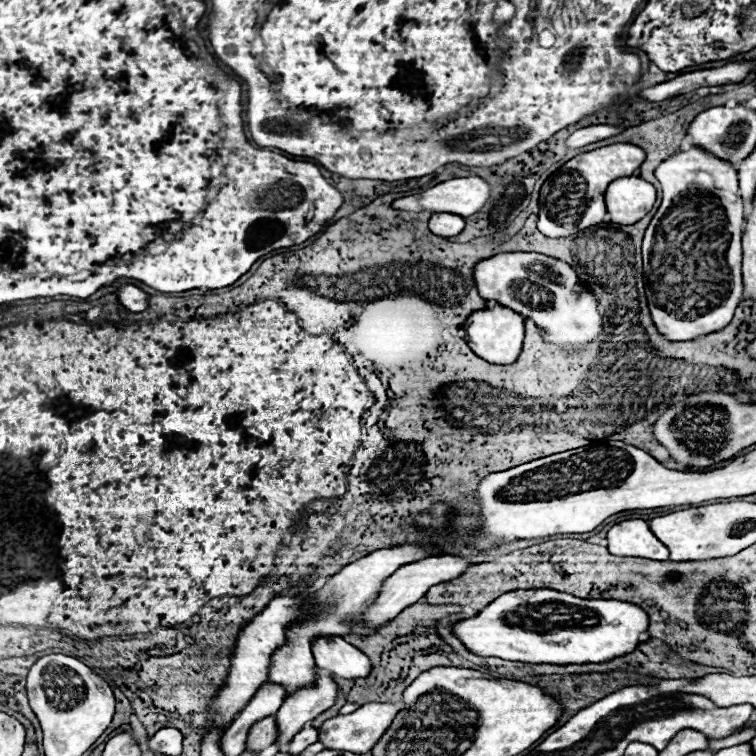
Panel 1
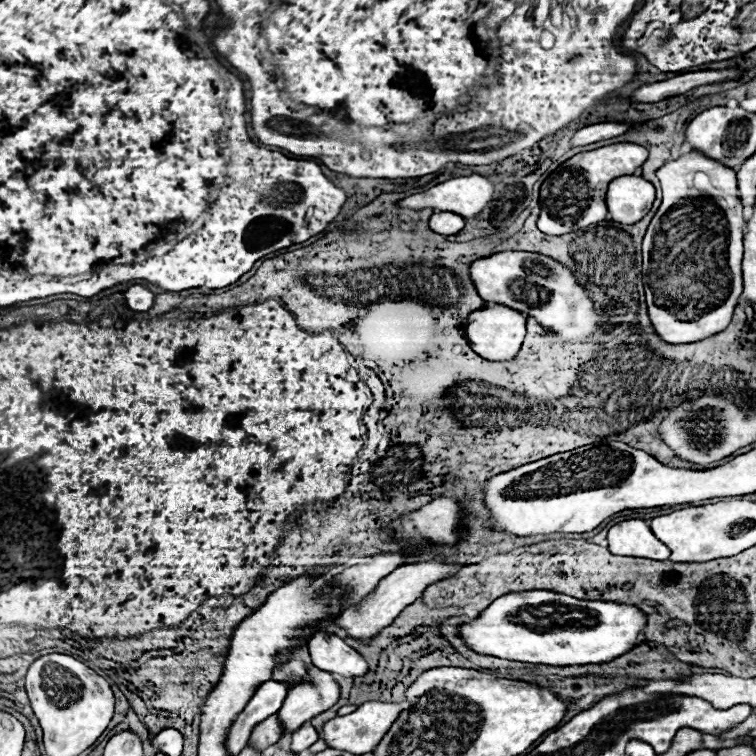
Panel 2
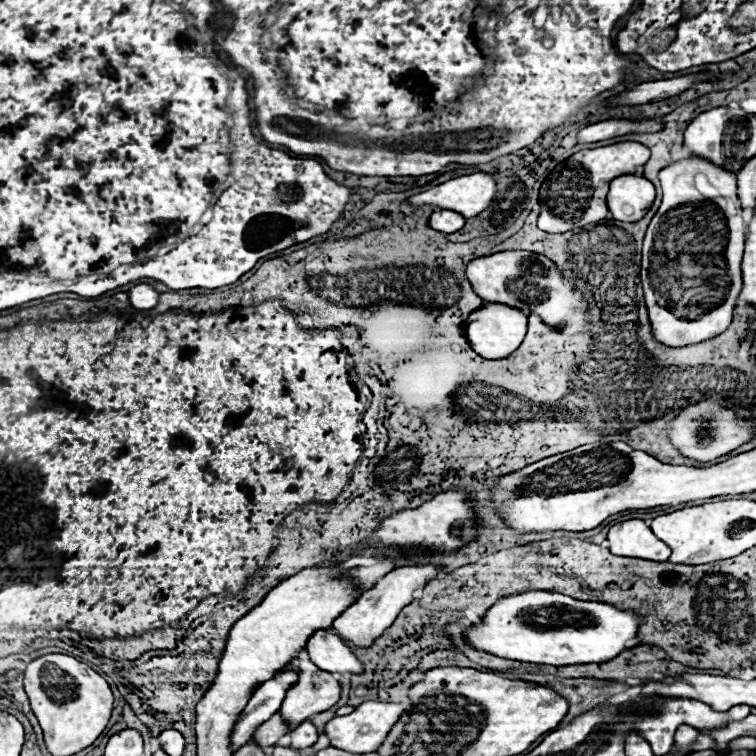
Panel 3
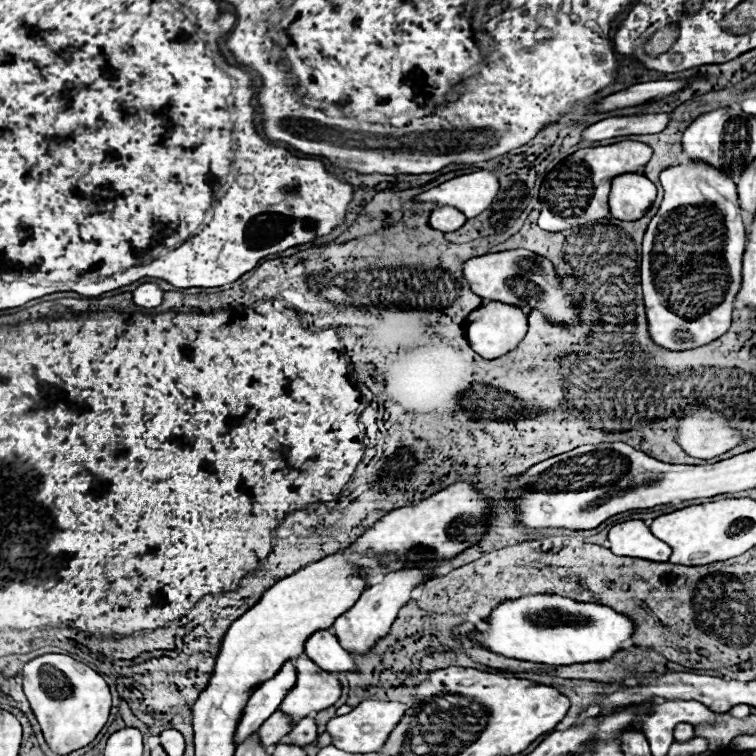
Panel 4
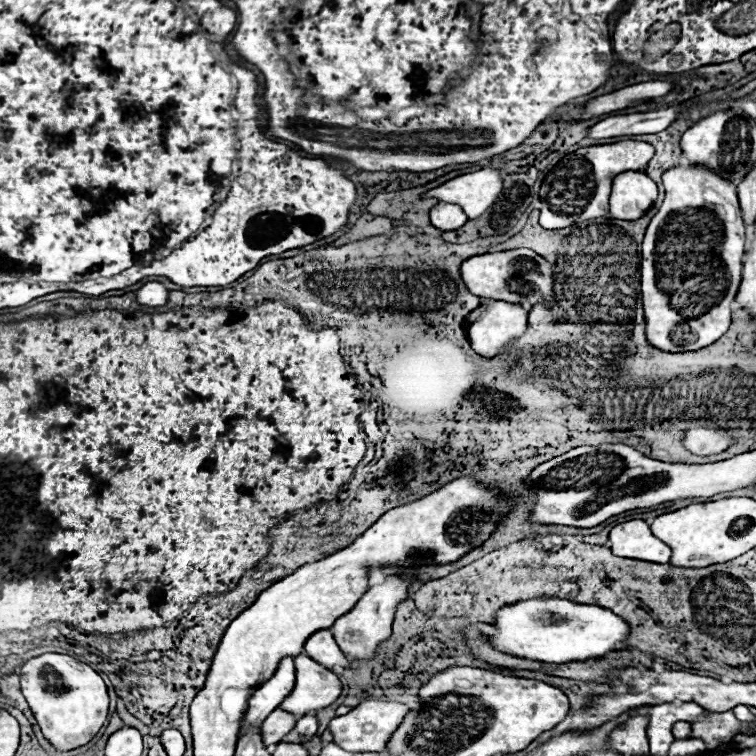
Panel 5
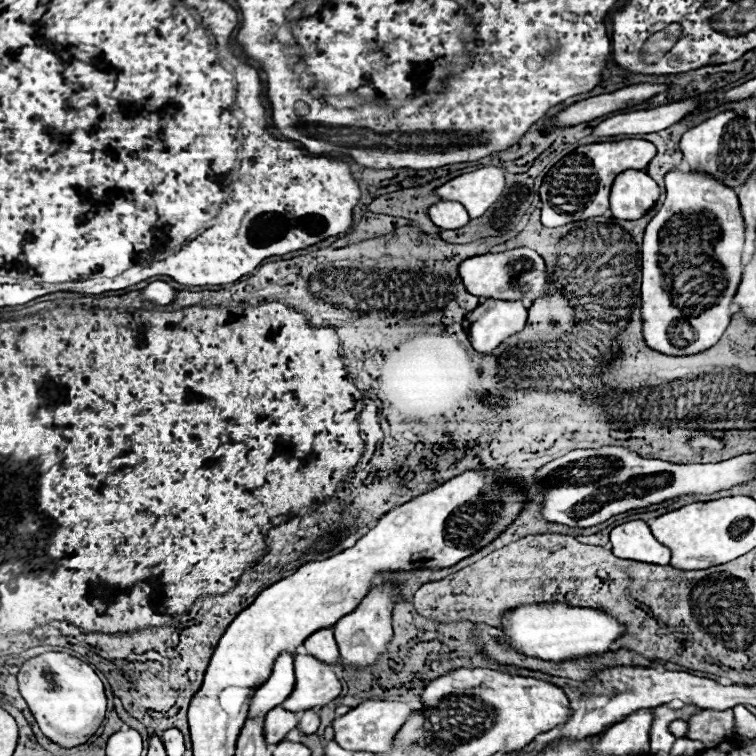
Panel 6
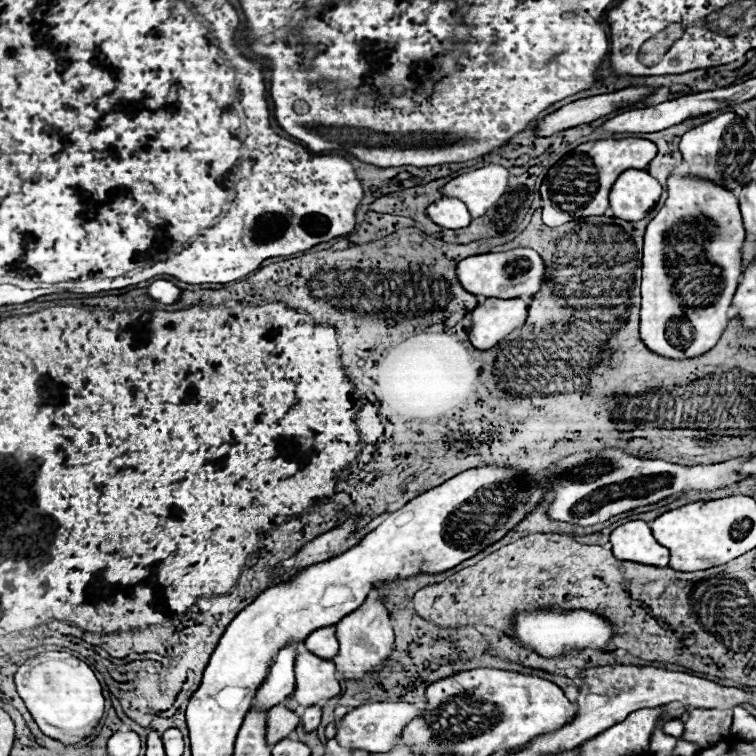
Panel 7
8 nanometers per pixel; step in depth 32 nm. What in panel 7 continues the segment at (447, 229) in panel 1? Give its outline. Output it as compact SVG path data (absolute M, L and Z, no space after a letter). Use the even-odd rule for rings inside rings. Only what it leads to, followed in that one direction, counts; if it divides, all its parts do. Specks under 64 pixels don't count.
M442 198L434 204L428 206L428 216L442 228L450 228L450 230L456 230L456 228L464 228L470 224L470 214L468 214L468 208L466 204L462 204L460 200L456 198Z

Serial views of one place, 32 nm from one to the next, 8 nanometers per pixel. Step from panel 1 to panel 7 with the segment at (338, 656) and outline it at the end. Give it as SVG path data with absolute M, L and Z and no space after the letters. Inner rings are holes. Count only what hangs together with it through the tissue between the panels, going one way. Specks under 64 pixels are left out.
M328 626L328 628L318 628L316 632L312 632L308 636L308 640L304 640L304 646L308 652L320 656L322 660L334 660L336 652L338 652L338 640L336 640L336 628Z

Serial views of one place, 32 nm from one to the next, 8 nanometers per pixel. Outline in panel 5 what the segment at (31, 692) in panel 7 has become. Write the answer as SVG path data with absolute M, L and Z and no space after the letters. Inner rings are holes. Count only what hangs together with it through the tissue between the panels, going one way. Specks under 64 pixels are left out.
M48 652L28 660L20 672L20 686L46 740L60 752L88 744L106 722L110 696L104 680L88 664L68 654Z

